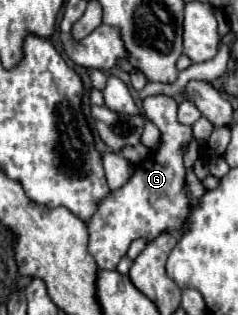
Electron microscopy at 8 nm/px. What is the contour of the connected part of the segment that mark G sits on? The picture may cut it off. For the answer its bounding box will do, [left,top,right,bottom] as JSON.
[87,95,191,269]

